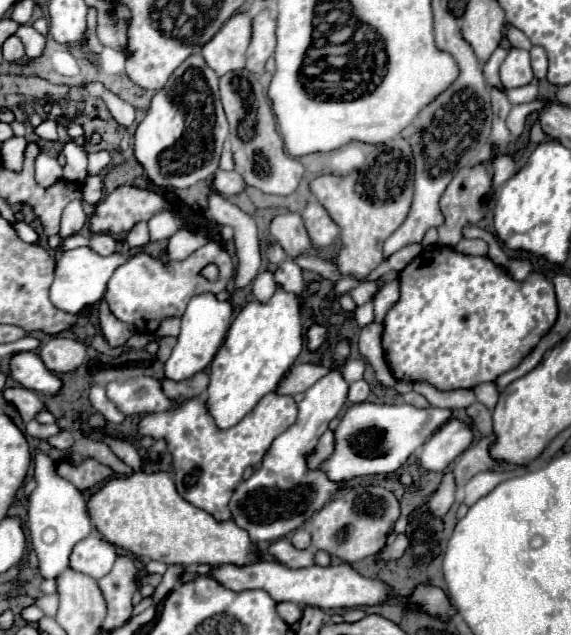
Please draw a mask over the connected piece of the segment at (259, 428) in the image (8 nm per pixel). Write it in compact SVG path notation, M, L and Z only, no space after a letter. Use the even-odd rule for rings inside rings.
M270 392L236 426L228 430L220 430L214 424L206 404L198 396L180 402L176 408L170 408L168 412L144 416L138 424L138 434L150 436L154 440L160 438L166 440L168 452L172 456L174 484L178 494L186 498L190 504L198 506L200 510L212 514L218 522L224 522L224 520L232 520L228 502L230 502L230 494L234 494L238 482L242 480L244 470L248 466L258 464L264 458L274 438L294 424L296 414L298 408L292 396Z

